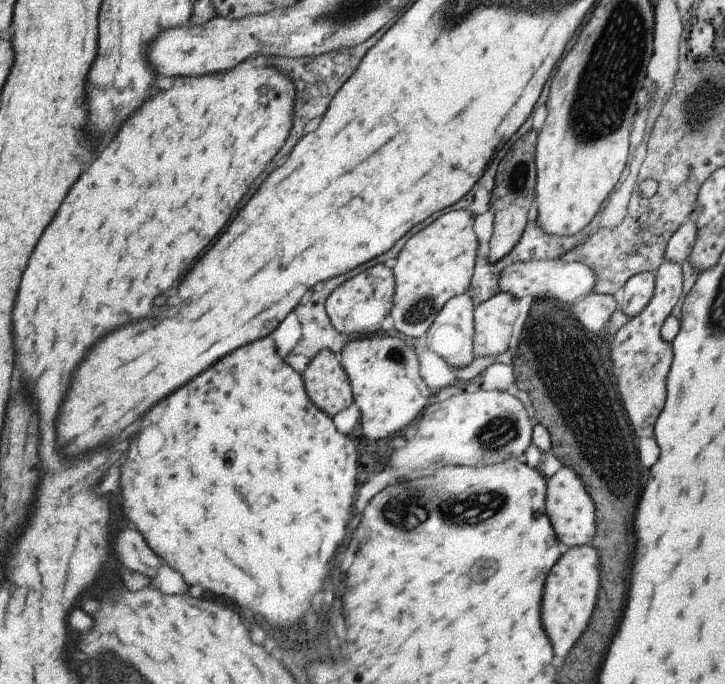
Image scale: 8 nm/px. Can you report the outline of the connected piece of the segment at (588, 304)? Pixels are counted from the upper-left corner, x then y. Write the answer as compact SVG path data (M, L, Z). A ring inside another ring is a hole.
M590 293L581 302L570 307L578 324L592 332L602 330L616 310L616 298L611 294Z

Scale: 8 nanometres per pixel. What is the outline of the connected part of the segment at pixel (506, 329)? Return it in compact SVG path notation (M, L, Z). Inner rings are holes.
M496 293L473 310L473 353L493 357L508 348L512 325L518 316L518 300L510 293Z

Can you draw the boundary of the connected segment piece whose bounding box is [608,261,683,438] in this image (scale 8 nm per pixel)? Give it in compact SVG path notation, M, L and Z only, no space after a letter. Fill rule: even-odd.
M664 261L655 272L655 279L652 300L640 314L633 316L619 328L612 336L613 340L608 347L608 352L610 352L608 366L610 366L618 395L626 408L626 414L628 414L626 418L630 420L636 434L644 438L652 436L654 422L658 414L662 412L664 400L666 400L666 379L673 359L673 346L661 337L661 328L682 294L681 264Z

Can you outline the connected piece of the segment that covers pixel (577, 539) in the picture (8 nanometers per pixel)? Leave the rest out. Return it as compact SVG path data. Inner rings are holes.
M570 466L560 467L554 475L547 478L545 511L556 538L565 549L588 545L596 535L597 522L594 503L583 482Z

